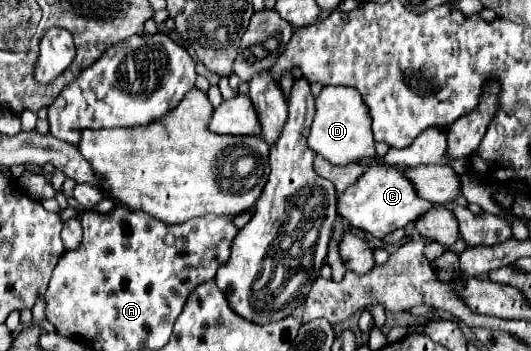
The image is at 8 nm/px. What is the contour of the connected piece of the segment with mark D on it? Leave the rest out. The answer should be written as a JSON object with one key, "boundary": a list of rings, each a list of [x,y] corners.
{"boundary":[[[324,86],[316,98],[316,116],[308,136],[308,146],[324,156],[328,162],[338,166],[360,164],[364,158],[374,158],[374,136],[372,136],[370,110],[364,104],[360,92],[350,86]]]}

